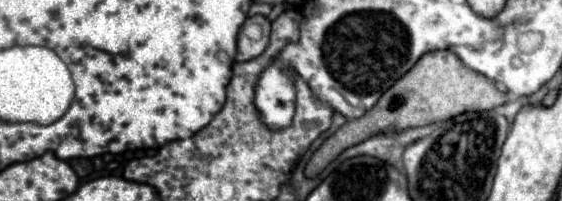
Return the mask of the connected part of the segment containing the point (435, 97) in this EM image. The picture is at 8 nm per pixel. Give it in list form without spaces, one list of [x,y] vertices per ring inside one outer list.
[[[431,51],[415,63],[407,75],[403,75],[379,103],[367,115],[347,121],[343,127],[339,127],[309,159],[305,167],[305,177],[313,179],[317,177],[335,157],[339,157],[347,147],[353,147],[355,143],[361,143],[363,139],[369,139],[371,135],[387,133],[391,131],[405,131],[407,127],[423,127],[431,125],[433,121],[451,119],[455,115],[467,113],[467,111],[491,111],[507,101],[507,95],[499,91],[493,81],[489,81],[485,75],[465,67],[459,57],[451,51]]]

